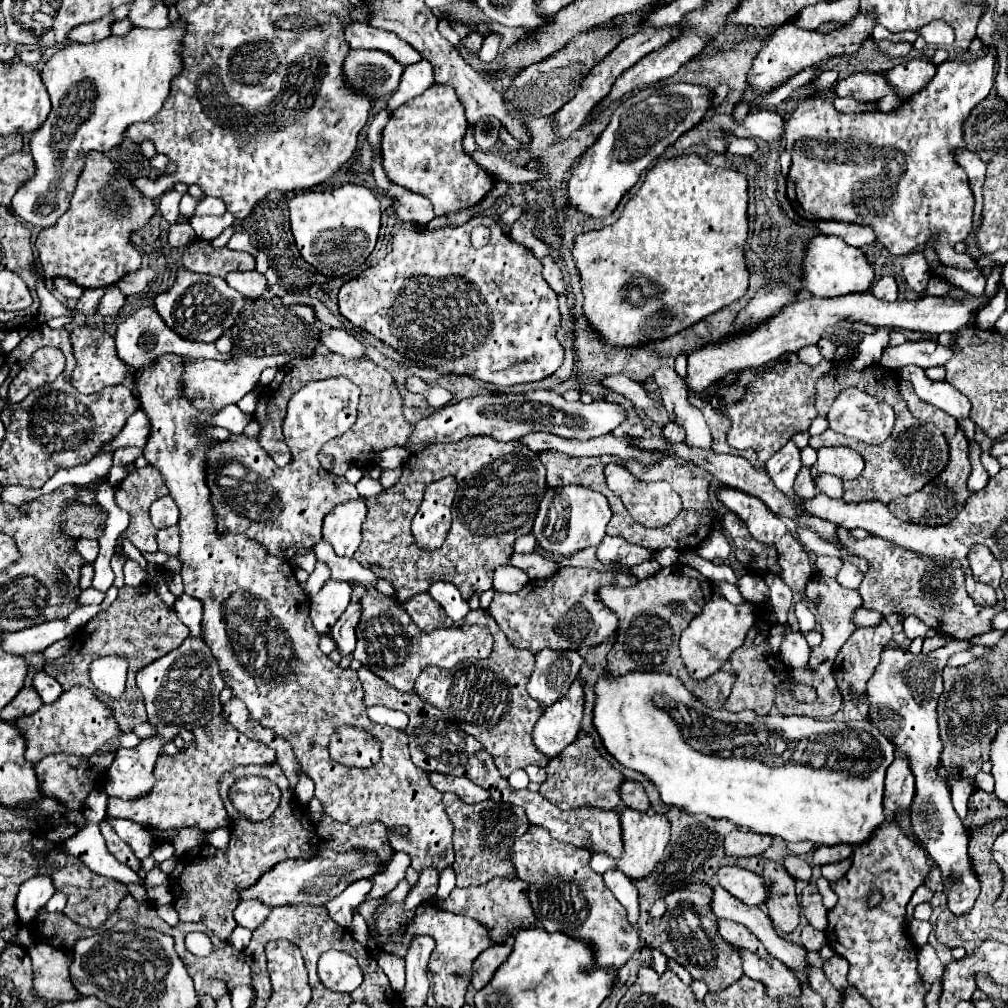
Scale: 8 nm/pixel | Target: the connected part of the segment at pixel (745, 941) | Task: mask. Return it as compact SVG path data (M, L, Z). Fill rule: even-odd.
M719 920L719 934L733 946L747 946L747 950L755 950L755 954L763 956L767 954L767 950L763 948L763 944L755 938L755 934L751 934L743 924L733 922L733 920Z

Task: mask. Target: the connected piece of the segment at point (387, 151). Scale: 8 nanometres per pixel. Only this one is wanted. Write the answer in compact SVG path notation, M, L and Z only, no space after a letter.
M433 84L421 96L399 106L383 130L381 154L387 178L415 194L427 196L435 206L435 216L461 212L479 204L497 182L493 174L465 154L463 136L467 126L469 122L455 90Z

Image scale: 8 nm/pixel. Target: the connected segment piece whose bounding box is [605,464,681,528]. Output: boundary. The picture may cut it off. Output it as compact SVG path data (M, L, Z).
M607 464L605 466L605 478L607 478L607 486L623 500L623 504L627 506L631 518L647 528L661 528L667 526L671 520L677 518L677 514L681 512L681 498L675 490L671 490L671 486L667 484L647 484L647 486L639 486L639 482L635 482L635 476L631 476L623 466L619 464Z

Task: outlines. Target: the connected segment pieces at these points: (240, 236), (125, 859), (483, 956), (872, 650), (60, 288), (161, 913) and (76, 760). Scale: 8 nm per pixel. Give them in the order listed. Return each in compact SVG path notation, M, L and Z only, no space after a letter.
M235 232L233 238L229 240L227 248L231 248L231 250L247 250L247 252L251 252L251 254L255 252L255 248L253 248L251 242L249 242L249 236L243 234L243 232Z
M107 820L101 822L101 832L103 832L103 838L107 840L109 852L111 852L119 862L123 862L123 864L127 864L129 868L133 868L135 872L139 872L139 870L141 870L141 860L139 860L139 858L135 860L135 854L133 854L133 850L129 848L129 844L123 842L123 840L117 836L117 832L111 828L111 824L109 824Z
M495 944L489 946L479 954L479 958L473 962L473 974L471 974L471 984L475 990L481 990L497 972L497 968L509 958L513 946L509 944Z
M883 620L875 628L857 628L839 650L837 666L841 670L841 680L837 680L837 688L843 702L851 702L865 692L867 678L871 678L871 670L879 664L879 654L889 644L891 636L893 630Z
M55 278L55 288L57 288L58 294L67 299L78 300L81 297L81 292L83 292L81 286L77 286L75 282L65 280L65 278Z
M161 906L161 908L155 908L155 912L159 918L171 926L175 926L179 922L177 911L173 906Z
M119 736L111 738L109 742L105 742L101 746L101 756L99 754L91 754L89 758L81 758L75 754L49 754L45 756L37 766L37 774L39 774L39 784L43 788L43 794L47 794L49 798L57 798L59 802L63 802L65 806L69 806L69 810L81 810L85 806L85 798L99 786L103 786L105 776L107 776L107 768L111 766L115 752L119 750L121 742Z

